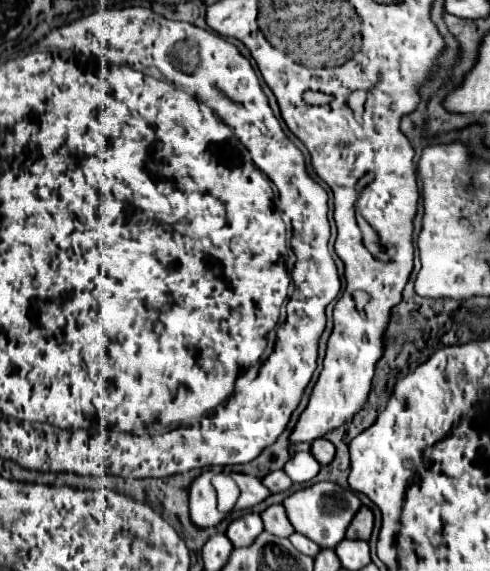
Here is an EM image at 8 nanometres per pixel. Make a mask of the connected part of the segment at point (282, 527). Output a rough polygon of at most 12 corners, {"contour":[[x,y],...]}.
{"contour":[[281,504],[261,512],[269,534],[289,538],[295,532]]}

